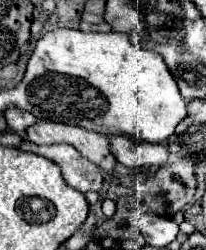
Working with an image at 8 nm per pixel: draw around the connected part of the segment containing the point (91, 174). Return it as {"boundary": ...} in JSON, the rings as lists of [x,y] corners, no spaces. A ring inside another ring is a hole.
{"boundary":[[[24,140],[24,144],[20,146],[20,150],[26,150],[26,152],[34,152],[34,154],[40,154],[52,162],[56,162],[60,168],[62,168],[62,174],[64,174],[64,180],[80,190],[82,194],[94,190],[98,192],[102,188],[102,170],[92,164],[88,158],[84,158],[74,146],[68,146],[68,144],[52,144],[52,146],[38,146],[38,144],[32,144],[28,140]]]}

